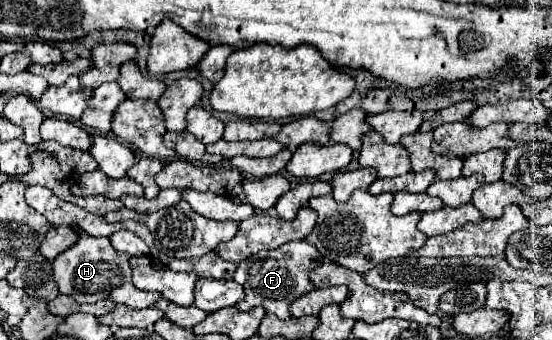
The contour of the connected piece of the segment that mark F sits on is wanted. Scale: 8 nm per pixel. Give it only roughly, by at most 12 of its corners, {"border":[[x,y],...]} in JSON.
{"border":[[305,239],[239,263],[237,307],[289,319],[323,261]]}

